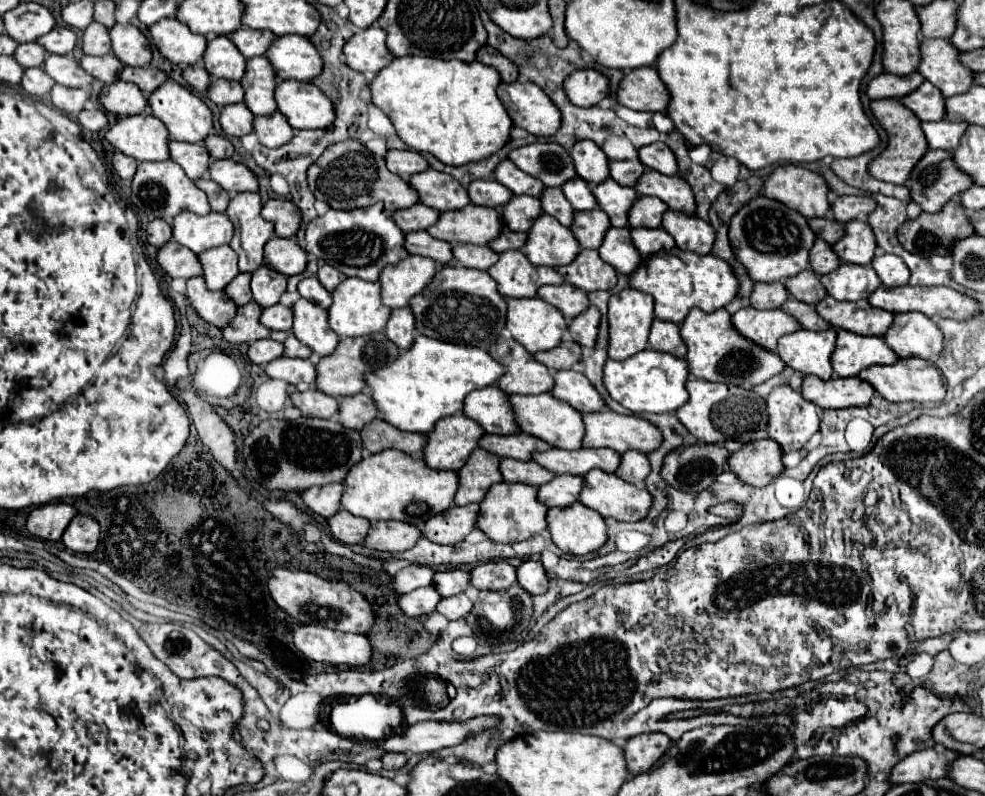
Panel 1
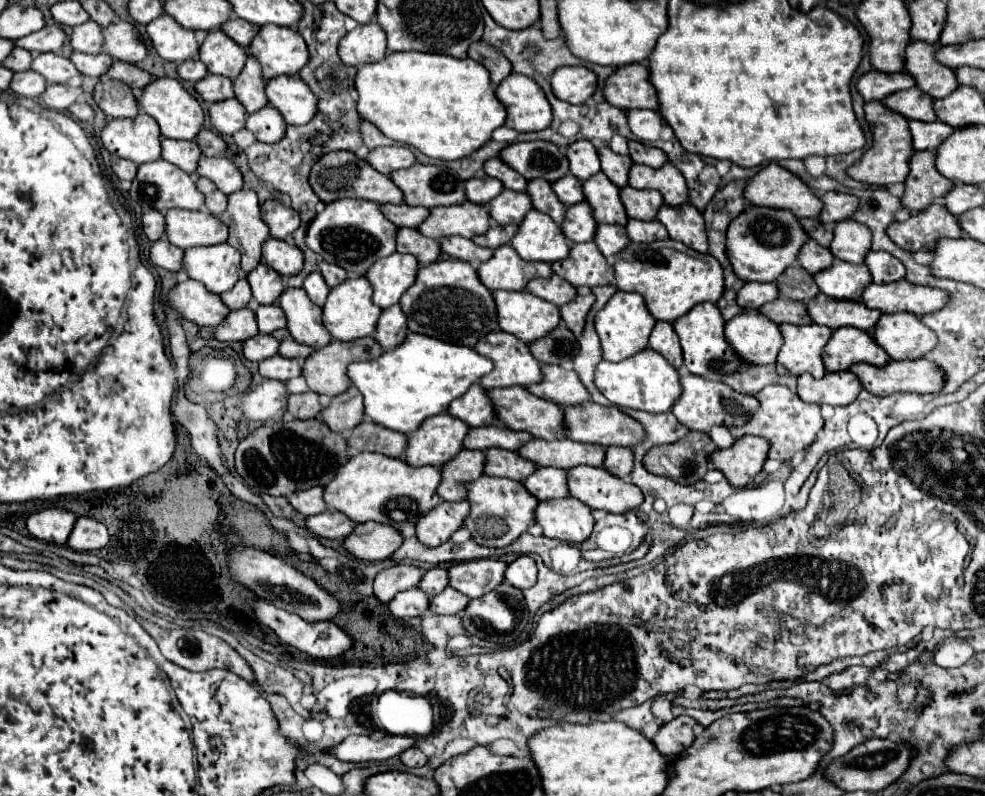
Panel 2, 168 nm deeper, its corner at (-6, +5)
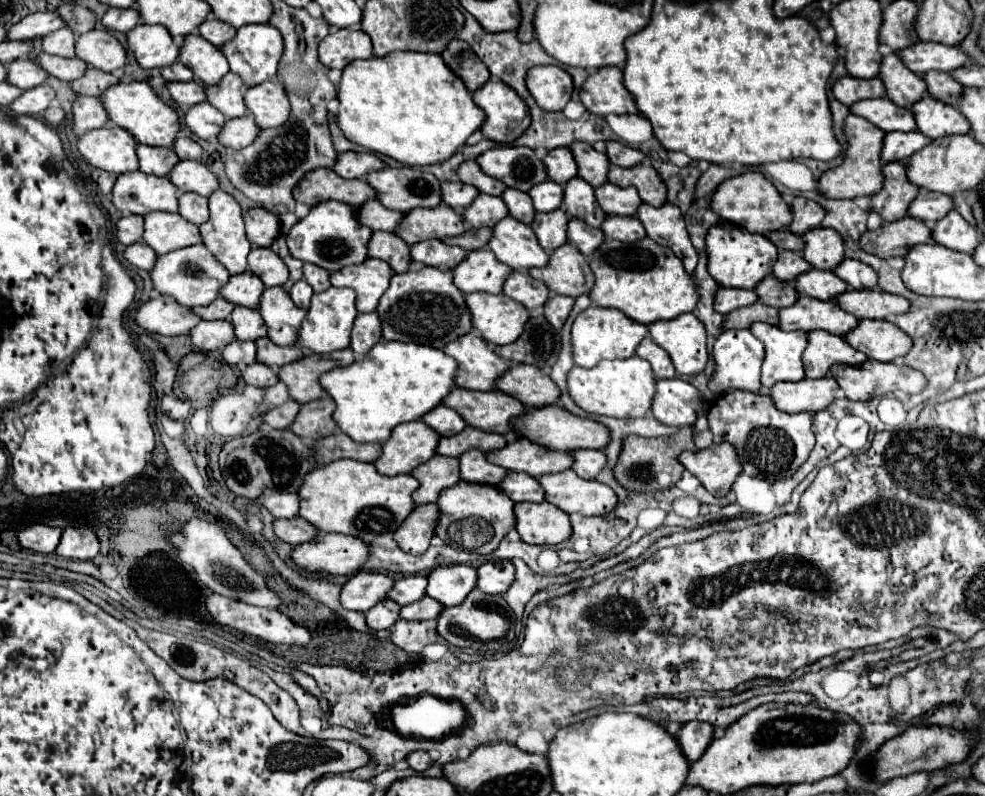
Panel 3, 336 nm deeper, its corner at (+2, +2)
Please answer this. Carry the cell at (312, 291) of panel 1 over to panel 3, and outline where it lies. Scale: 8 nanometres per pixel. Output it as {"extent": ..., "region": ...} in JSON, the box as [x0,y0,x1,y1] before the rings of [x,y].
{"extent":[289,279,313,309],"region":[[[303,279],[297,281],[291,291],[289,291],[291,299],[295,301],[297,307],[303,307],[303,309],[309,309],[309,303],[311,303],[311,297],[313,297],[313,289],[309,287],[309,283],[305,283]]]}

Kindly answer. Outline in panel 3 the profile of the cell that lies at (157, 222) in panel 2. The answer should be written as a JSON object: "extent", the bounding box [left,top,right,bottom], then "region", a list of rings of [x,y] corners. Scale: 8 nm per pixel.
{"extent":[117,215,145,245],"region":[[[127,215],[127,217],[119,219],[119,223],[117,223],[117,237],[123,245],[131,245],[131,243],[141,241],[143,231],[145,231],[143,217],[139,217],[139,215]]]}

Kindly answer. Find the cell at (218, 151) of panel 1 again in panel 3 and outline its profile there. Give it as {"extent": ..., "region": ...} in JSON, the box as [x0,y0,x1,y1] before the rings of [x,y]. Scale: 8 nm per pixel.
{"extent":[173,137,203,159],"region":[[[179,137],[173,149],[179,155],[179,159],[201,159],[203,155],[203,147],[197,141],[193,141],[191,137]]]}

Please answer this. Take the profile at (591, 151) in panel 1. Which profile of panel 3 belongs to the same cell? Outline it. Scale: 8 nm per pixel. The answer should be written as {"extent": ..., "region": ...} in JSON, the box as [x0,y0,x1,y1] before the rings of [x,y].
{"extent":[543,147,577,185],"region":[[[559,147],[549,151],[543,163],[547,167],[549,179],[553,179],[559,185],[565,185],[569,179],[577,175],[577,163],[573,163],[573,153],[569,151],[569,147]]]}

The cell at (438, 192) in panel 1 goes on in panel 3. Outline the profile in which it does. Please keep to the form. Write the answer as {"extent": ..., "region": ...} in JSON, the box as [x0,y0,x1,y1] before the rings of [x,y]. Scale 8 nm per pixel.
{"extent":[367,167,443,213],"region":[[[415,167],[373,171],[367,175],[367,183],[377,191],[377,199],[393,211],[409,213],[417,207],[437,207],[443,203],[439,179]]]}

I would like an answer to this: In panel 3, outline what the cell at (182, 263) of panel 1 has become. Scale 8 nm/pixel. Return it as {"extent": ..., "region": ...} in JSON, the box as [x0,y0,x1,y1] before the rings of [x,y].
{"extent":[125,241,157,271],"region":[[[139,241],[139,243],[133,243],[133,245],[129,245],[129,247],[125,249],[125,259],[127,259],[131,265],[139,267],[139,269],[151,271],[151,269],[153,269],[153,263],[157,261],[157,255],[155,255],[155,251],[153,251],[147,243]]]}

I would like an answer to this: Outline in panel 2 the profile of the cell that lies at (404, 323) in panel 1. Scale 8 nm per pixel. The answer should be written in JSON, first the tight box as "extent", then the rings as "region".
{"extent":[373,304,407,350],"region":[[[399,304],[385,308],[377,320],[377,328],[373,338],[379,342],[383,350],[393,350],[401,340],[405,338],[407,328],[405,328],[405,314],[401,312]]]}

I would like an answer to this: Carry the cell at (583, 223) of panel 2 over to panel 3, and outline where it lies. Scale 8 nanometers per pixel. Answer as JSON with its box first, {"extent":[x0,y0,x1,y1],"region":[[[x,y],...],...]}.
{"extent":[531,209,569,253],"region":[[[557,209],[551,213],[537,213],[531,227],[539,239],[539,245],[545,247],[547,253],[553,253],[567,241],[567,223],[569,215],[563,209]]]}

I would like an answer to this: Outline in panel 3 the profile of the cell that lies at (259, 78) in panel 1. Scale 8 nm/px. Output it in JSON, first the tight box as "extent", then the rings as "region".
{"extent":[207,73,247,119],"region":[[[227,73],[219,85],[207,87],[207,101],[217,107],[227,119],[243,117],[247,113],[241,77],[233,73]]]}

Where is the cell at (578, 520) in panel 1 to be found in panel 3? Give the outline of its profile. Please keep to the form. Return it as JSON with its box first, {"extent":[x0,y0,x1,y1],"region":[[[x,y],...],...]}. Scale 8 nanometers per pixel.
{"extent":[517,503,571,545],"region":[[[517,503],[517,531],[525,543],[557,545],[571,537],[569,515],[551,503]]]}

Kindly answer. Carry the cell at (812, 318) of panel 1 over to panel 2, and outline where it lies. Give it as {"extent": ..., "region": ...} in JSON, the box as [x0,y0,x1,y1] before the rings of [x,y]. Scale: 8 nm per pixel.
{"extent":[757,296,811,324],"region":[[[781,296],[769,304],[763,304],[757,312],[767,316],[775,324],[783,324],[783,322],[811,324],[809,314],[805,312],[805,304],[799,304],[795,300],[783,300]]]}

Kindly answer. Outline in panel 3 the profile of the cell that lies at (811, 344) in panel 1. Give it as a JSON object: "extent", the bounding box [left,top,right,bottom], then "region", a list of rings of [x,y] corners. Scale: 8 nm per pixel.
{"extent":[751,323,809,387],"region":[[[753,323],[751,333],[765,343],[765,363],[761,371],[761,383],[773,387],[779,381],[805,379],[803,351],[809,343],[805,331],[783,331],[777,325]]]}

